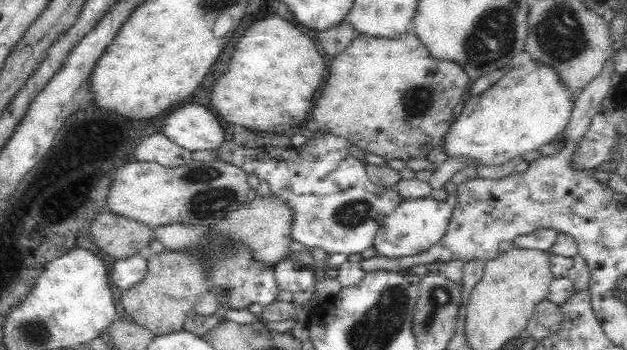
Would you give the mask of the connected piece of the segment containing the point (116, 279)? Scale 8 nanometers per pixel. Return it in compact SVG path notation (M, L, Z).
M145 252L116 260L113 263L110 281L119 291L131 289L135 283L139 283L147 275L147 260Z

